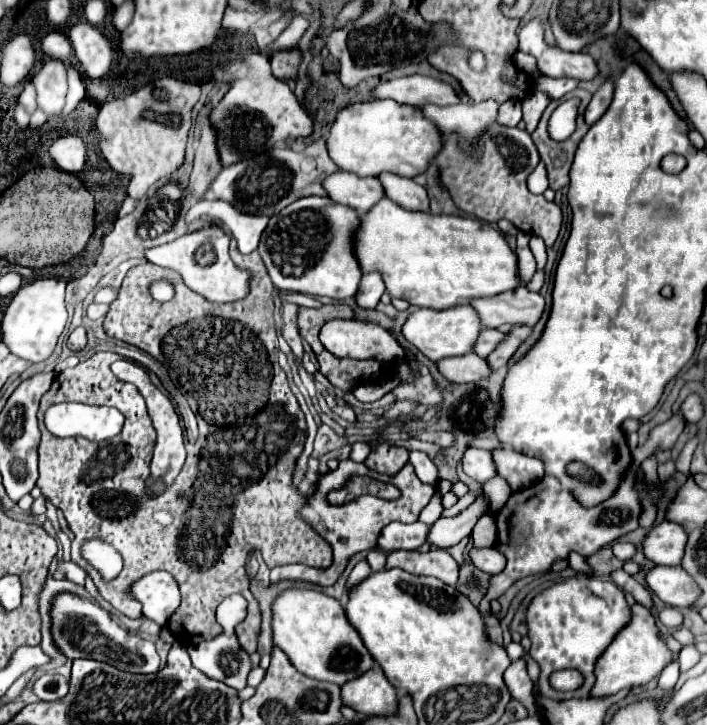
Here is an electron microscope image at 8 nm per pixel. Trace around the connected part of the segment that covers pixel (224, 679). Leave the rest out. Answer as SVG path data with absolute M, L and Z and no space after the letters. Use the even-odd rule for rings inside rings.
M225 631L223 635L195 647L195 667L207 677L239 691L245 687L251 659L239 647L235 633Z

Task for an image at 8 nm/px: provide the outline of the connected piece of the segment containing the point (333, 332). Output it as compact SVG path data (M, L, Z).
M327 321L319 333L321 343L335 357L375 359L393 363L403 359L403 347L375 323L361 321Z

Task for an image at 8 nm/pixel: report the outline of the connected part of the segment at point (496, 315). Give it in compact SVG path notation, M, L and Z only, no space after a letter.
M515 287L493 297L471 299L469 305L477 311L483 327L501 327L505 323L533 327L545 309L545 299L527 291L527 287Z

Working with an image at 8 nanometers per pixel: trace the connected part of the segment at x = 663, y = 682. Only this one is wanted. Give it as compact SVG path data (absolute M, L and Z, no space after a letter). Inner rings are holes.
M679 661L669 663L669 665L661 671L661 675L659 675L659 687L661 687L663 691L671 691L671 689L675 687L677 679L679 679Z

